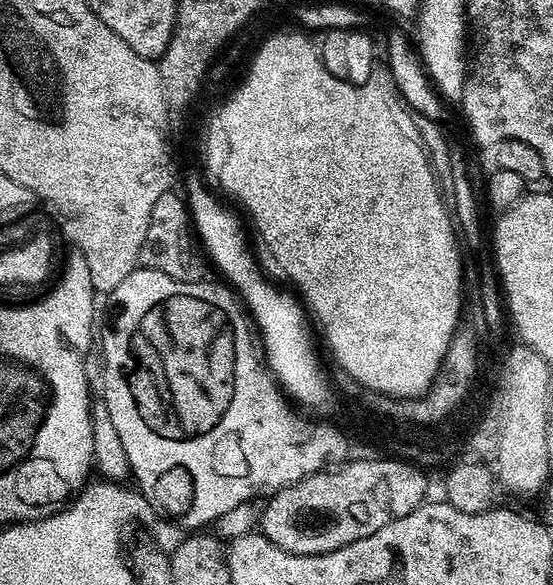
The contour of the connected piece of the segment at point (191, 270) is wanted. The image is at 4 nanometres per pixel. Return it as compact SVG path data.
M175 192L163 194L157 204L153 204L153 213L149 216L149 232L145 232L145 244L141 244L139 266L144 270L165 272L173 280L182 282L202 282L205 254L197 241L197 235L191 221L191 211L184 199Z

